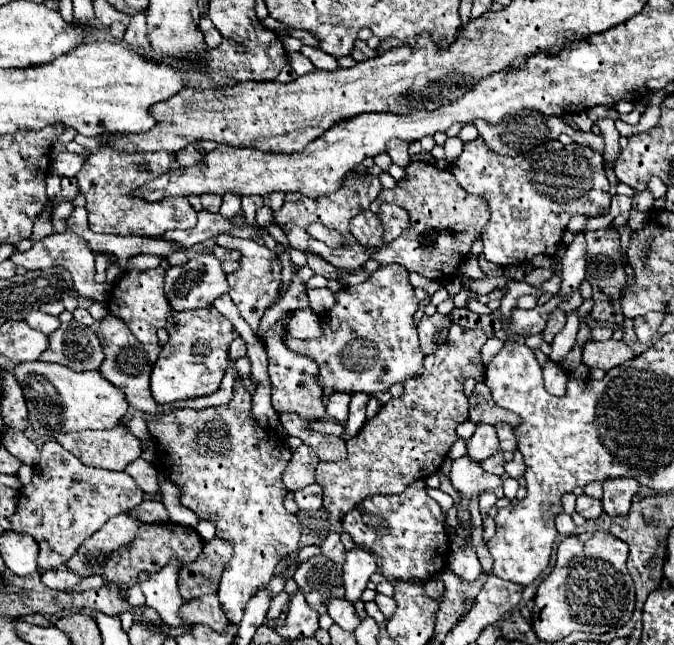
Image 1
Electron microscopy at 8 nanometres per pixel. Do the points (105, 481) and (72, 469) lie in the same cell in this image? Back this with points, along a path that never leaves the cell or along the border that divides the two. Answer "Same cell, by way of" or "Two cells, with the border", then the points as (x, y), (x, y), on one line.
Same cell, by way of (89, 473)

